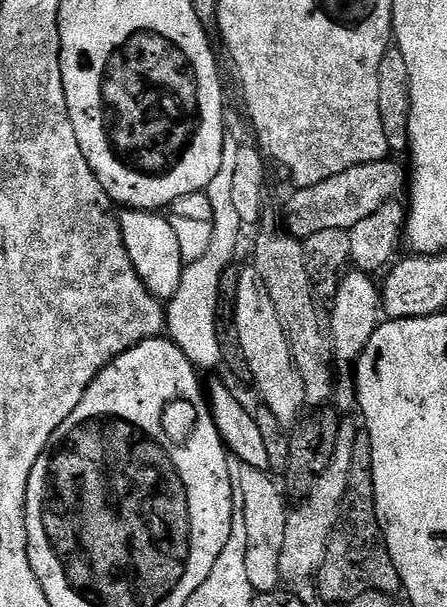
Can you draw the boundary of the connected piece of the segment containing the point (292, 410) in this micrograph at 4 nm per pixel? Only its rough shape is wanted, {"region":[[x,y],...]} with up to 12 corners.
{"region":[[256,267],[241,269],[239,343],[270,415],[306,408],[279,311]]}

